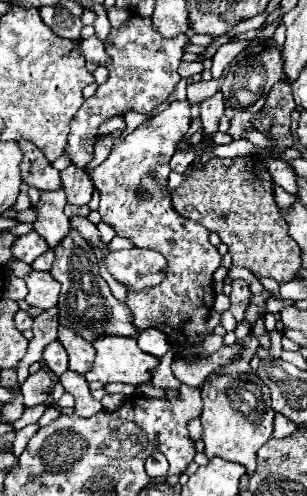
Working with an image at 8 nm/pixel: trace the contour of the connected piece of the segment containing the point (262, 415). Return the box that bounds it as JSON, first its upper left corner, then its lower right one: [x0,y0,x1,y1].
[201,372,275,472]

